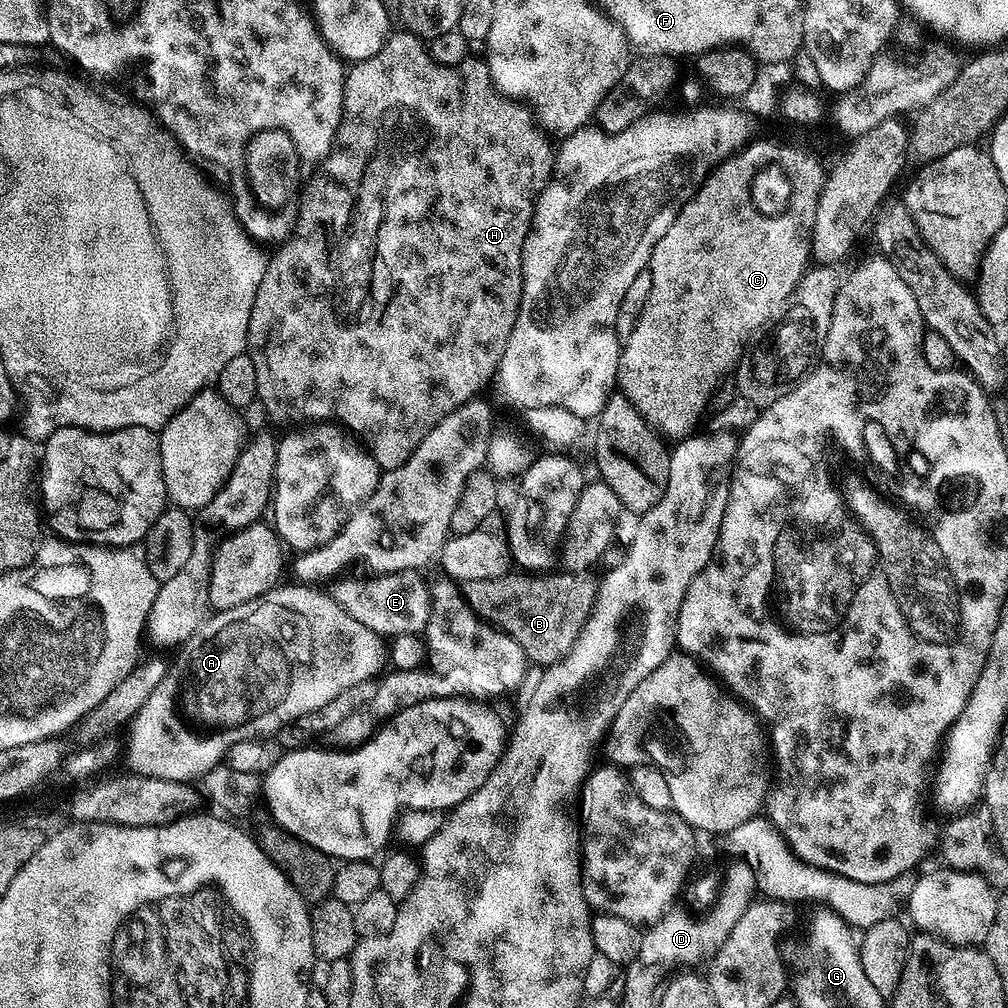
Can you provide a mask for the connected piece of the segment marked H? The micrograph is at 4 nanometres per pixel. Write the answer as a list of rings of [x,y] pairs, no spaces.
[[[407,30],[393,31],[388,40],[374,54],[374,58],[357,60],[347,69],[344,77],[344,109],[340,118],[340,125],[336,130],[334,143],[327,156],[321,159],[318,167],[308,177],[302,191],[299,193],[300,209],[296,212],[296,225],[292,228],[292,237],[281,246],[276,252],[276,257],[272,256],[266,266],[266,274],[262,274],[262,282],[258,286],[258,294],[254,294],[254,306],[250,310],[250,326],[248,327],[248,347],[246,355],[254,362],[254,374],[258,377],[258,390],[256,399],[266,406],[266,414],[269,421],[274,425],[288,424],[291,420],[300,420],[296,422],[339,422],[347,431],[355,434],[362,441],[365,448],[371,452],[376,460],[376,465],[382,470],[397,468],[414,454],[414,450],[458,406],[466,402],[477,399],[480,392],[488,383],[497,379],[502,362],[502,354],[506,350],[506,342],[510,342],[510,330],[514,328],[514,322],[518,318],[518,306],[522,298],[522,250],[528,237],[528,232],[532,228],[532,215],[536,213],[536,197],[540,191],[548,185],[552,179],[552,170],[554,167],[554,148],[550,143],[549,137],[537,126],[534,117],[527,107],[521,103],[509,100],[506,96],[501,96],[500,91],[494,86],[490,78],[487,59],[469,58],[458,62],[454,66],[439,64],[433,58],[431,51],[426,47],[425,41]]]

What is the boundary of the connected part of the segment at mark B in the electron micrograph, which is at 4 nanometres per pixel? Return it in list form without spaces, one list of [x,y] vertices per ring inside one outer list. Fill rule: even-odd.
[[[505,574],[498,578],[467,581],[462,588],[464,599],[489,624],[495,626],[499,631],[505,632],[514,642],[518,642],[518,646],[522,646],[522,650],[533,665],[547,666],[558,663],[571,650],[572,643],[576,641],[580,633],[582,612],[580,616],[579,586],[563,584],[556,576],[544,576],[548,574],[512,575]]]

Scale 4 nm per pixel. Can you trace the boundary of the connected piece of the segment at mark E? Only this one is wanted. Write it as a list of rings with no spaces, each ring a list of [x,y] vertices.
[[[402,570],[401,572],[381,572],[379,574],[368,574],[365,580],[359,580],[358,577],[352,576],[349,580],[337,579],[336,585],[330,588],[330,594],[334,598],[334,602],[338,602],[338,606],[342,606],[342,610],[346,610],[346,614],[350,614],[350,618],[358,618],[358,622],[362,622],[362,626],[374,630],[378,635],[385,638],[395,638],[398,636],[411,636],[413,634],[423,633],[428,615],[430,614],[430,588],[419,571]]]

